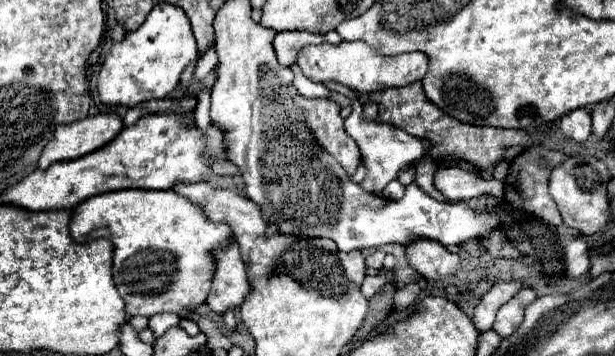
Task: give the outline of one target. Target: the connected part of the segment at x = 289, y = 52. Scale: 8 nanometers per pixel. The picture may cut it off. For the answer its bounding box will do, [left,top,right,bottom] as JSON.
[272,32,324,66]

